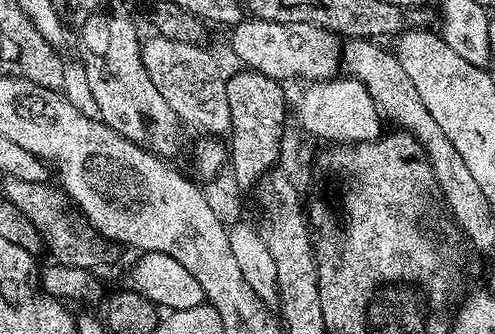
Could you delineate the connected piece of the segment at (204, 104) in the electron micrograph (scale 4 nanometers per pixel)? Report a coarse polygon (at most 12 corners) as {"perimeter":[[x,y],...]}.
{"perimeter":[[152,36],[140,59],[185,127],[232,128],[203,45]]}

